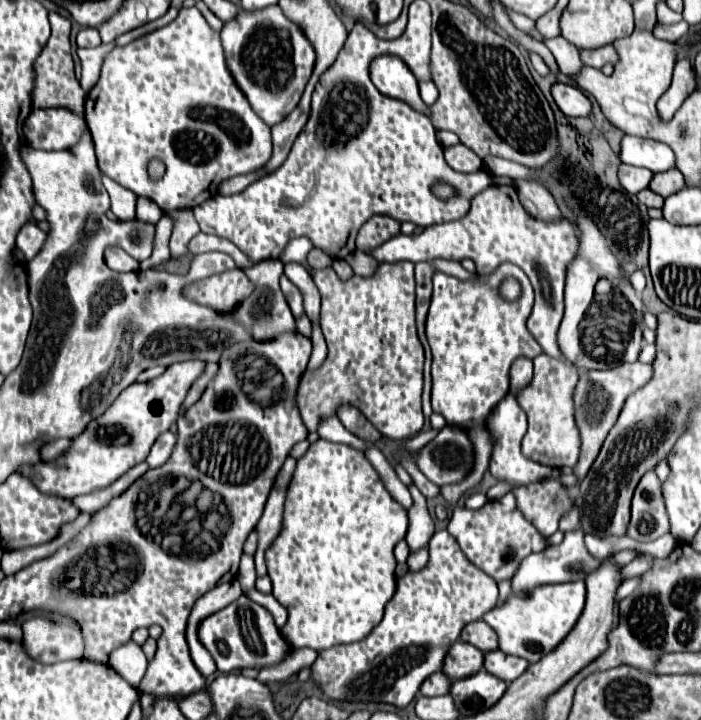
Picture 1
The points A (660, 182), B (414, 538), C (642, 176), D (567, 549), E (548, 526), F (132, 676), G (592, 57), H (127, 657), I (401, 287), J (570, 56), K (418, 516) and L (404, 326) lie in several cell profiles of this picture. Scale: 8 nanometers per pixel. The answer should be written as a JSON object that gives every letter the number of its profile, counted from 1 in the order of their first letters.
{"A":1,"B":2,"C":3,"D":4,"E":5,"F":6,"G":7,"H":6,"I":8,"J":9,"K":2,"L":8}

